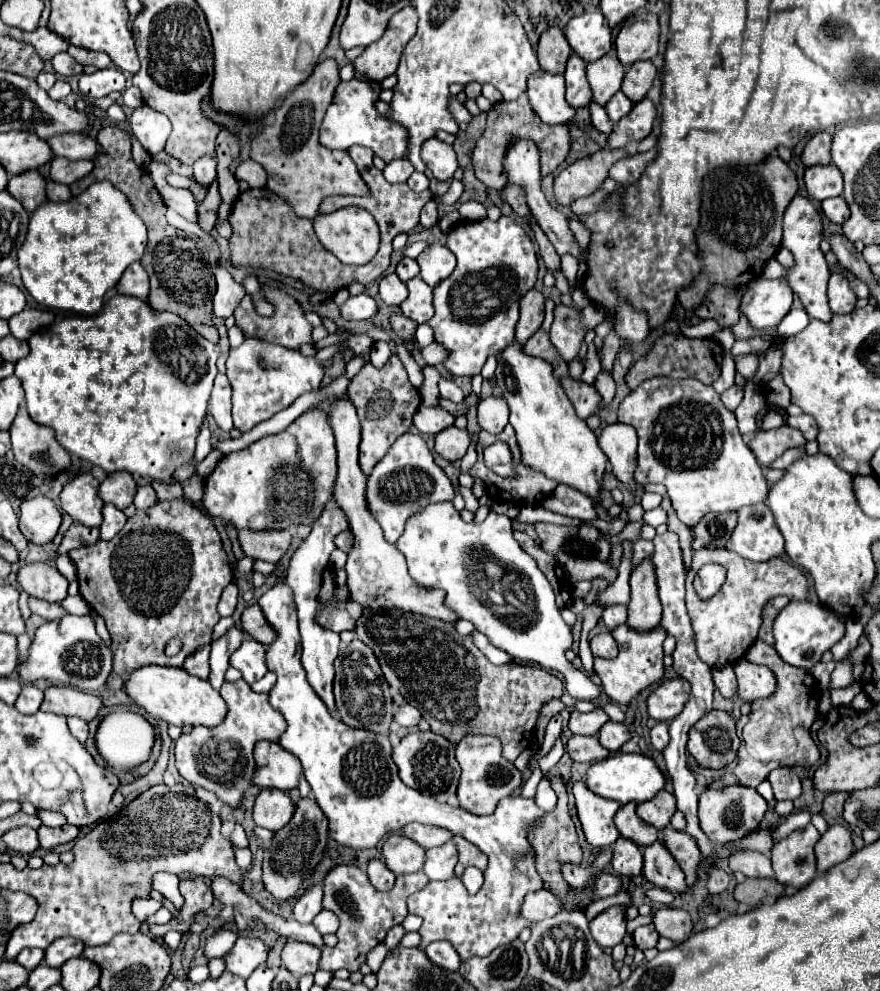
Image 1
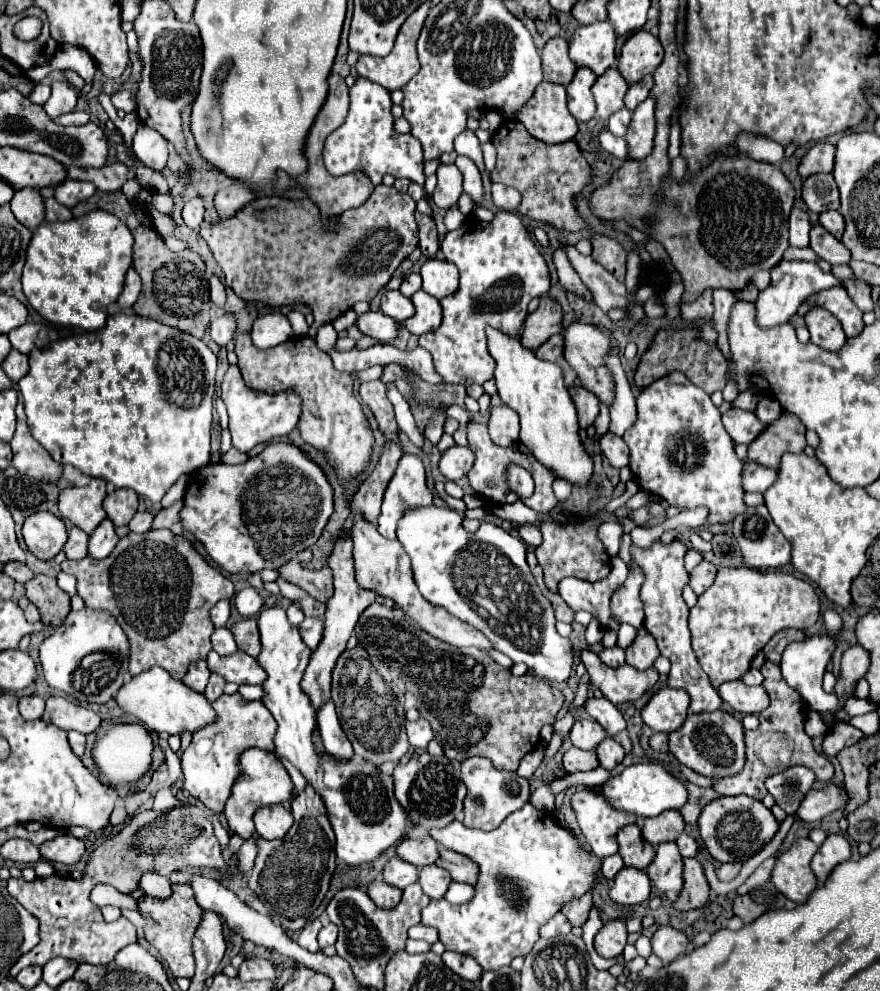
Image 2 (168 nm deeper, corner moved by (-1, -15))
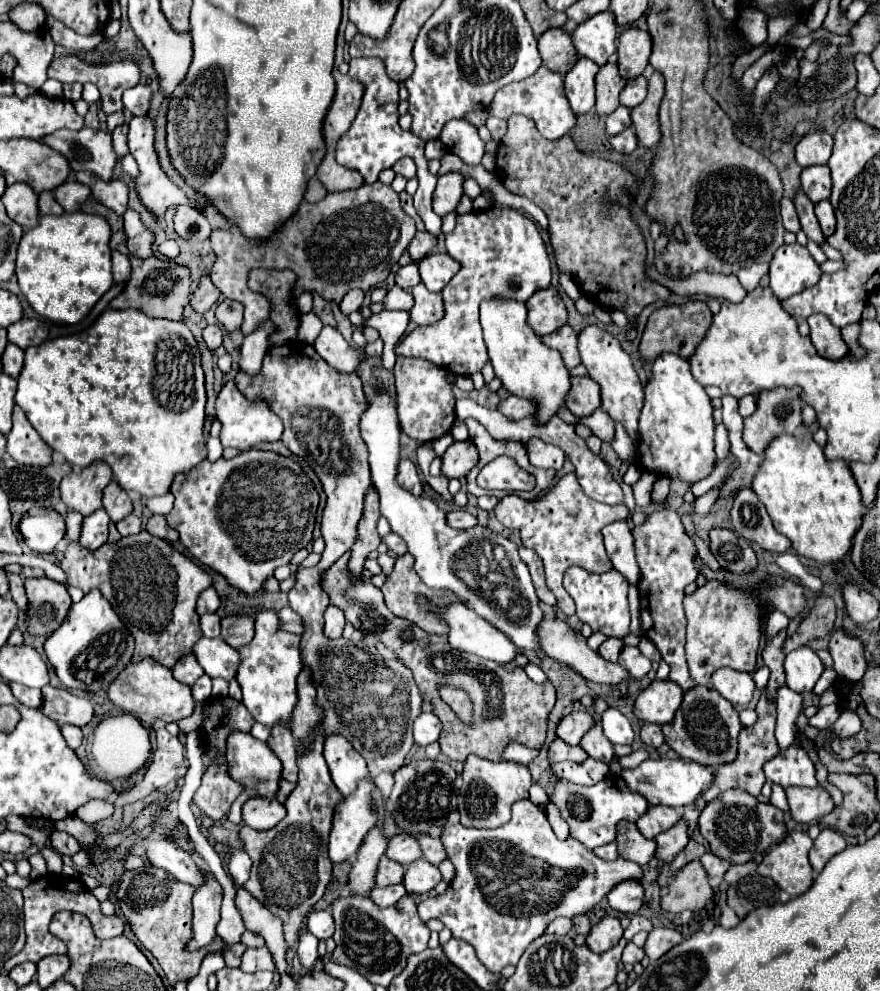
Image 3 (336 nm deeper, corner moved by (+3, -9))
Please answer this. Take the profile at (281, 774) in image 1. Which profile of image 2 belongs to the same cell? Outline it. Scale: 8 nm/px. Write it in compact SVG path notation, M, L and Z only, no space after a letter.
M246 748L240 754L240 776L236 778L236 784L232 788L232 796L228 798L226 808L224 808L228 828L234 834L242 836L244 840L252 838L252 816L254 816L254 812L262 806L282 804L282 802L290 800L292 790L294 790L294 784L292 784L286 768L282 766L282 762L278 760L278 756L274 752L260 750L260 748Z

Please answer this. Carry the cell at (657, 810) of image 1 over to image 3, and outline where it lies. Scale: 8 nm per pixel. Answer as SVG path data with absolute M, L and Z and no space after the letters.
M650 806L644 816L636 822L640 834L644 838L656 838L660 832L666 832L680 820L680 812L670 806Z

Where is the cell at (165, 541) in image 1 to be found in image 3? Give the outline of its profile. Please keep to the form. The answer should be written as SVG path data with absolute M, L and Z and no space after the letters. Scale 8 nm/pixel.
M148 530L124 536L114 544L106 542L94 552L72 542L60 560L60 568L66 572L70 586L80 588L84 594L96 588L112 604L136 640L132 662L154 658L172 668L182 656L192 654L194 644L202 638L196 600L202 590L212 586L212 576L176 552L164 538L148 534Z

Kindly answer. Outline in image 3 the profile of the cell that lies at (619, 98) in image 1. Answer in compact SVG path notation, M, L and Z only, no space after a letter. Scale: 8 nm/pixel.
M618 106L618 108L606 118L606 130L608 130L610 136L626 130L630 124L632 124L632 122L630 122L630 108L626 108L626 106Z

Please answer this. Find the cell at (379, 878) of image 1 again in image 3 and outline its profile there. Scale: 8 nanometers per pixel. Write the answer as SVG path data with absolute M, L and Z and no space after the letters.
M394 884L394 886L384 886L384 888L374 886L374 888L370 890L370 898L372 898L380 908L388 908L388 906L396 904L404 894L406 894L404 884Z

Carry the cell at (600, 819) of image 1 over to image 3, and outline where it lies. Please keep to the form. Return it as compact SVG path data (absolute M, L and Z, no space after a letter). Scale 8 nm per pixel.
M614 774L604 778L604 782L598 782L596 786L588 786L588 788L576 786L566 780L558 780L554 794L550 796L550 802L554 802L560 808L562 818L570 826L570 836L580 840L590 850L614 842L616 840L616 824L620 820L636 822L648 810L648 802L644 800L644 796L630 792L626 788L626 784L622 782L622 778L614 776Z

